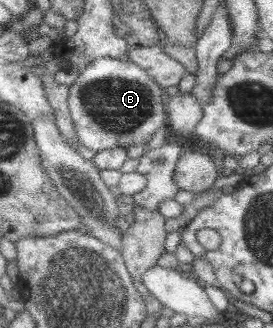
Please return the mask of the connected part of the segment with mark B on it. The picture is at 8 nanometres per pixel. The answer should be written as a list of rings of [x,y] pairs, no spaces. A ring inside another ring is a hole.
[[[99,57],[82,69],[77,81],[70,86],[69,109],[79,133],[79,140],[83,146],[96,152],[93,160],[99,169],[121,169],[121,165],[130,159],[127,157],[127,146],[147,145],[153,139],[153,135],[165,126],[168,113],[163,97],[165,88],[162,88],[145,68],[132,63],[129,59],[121,61]]]

